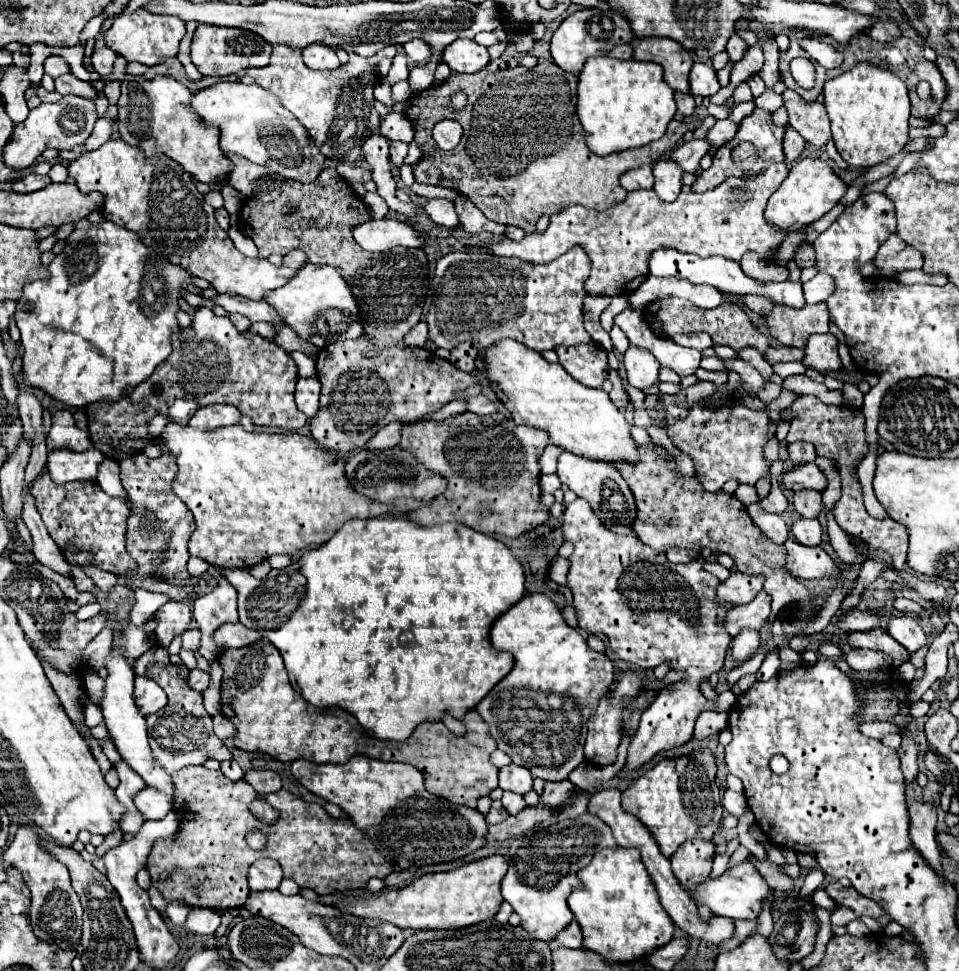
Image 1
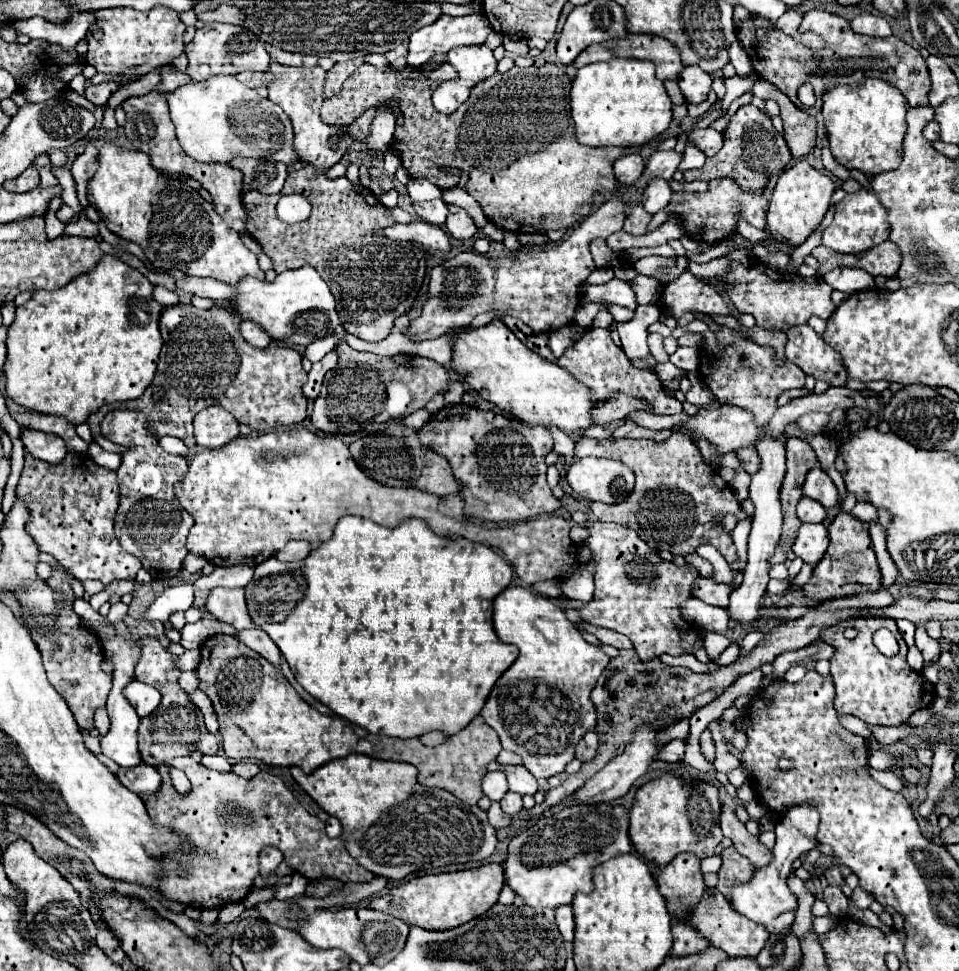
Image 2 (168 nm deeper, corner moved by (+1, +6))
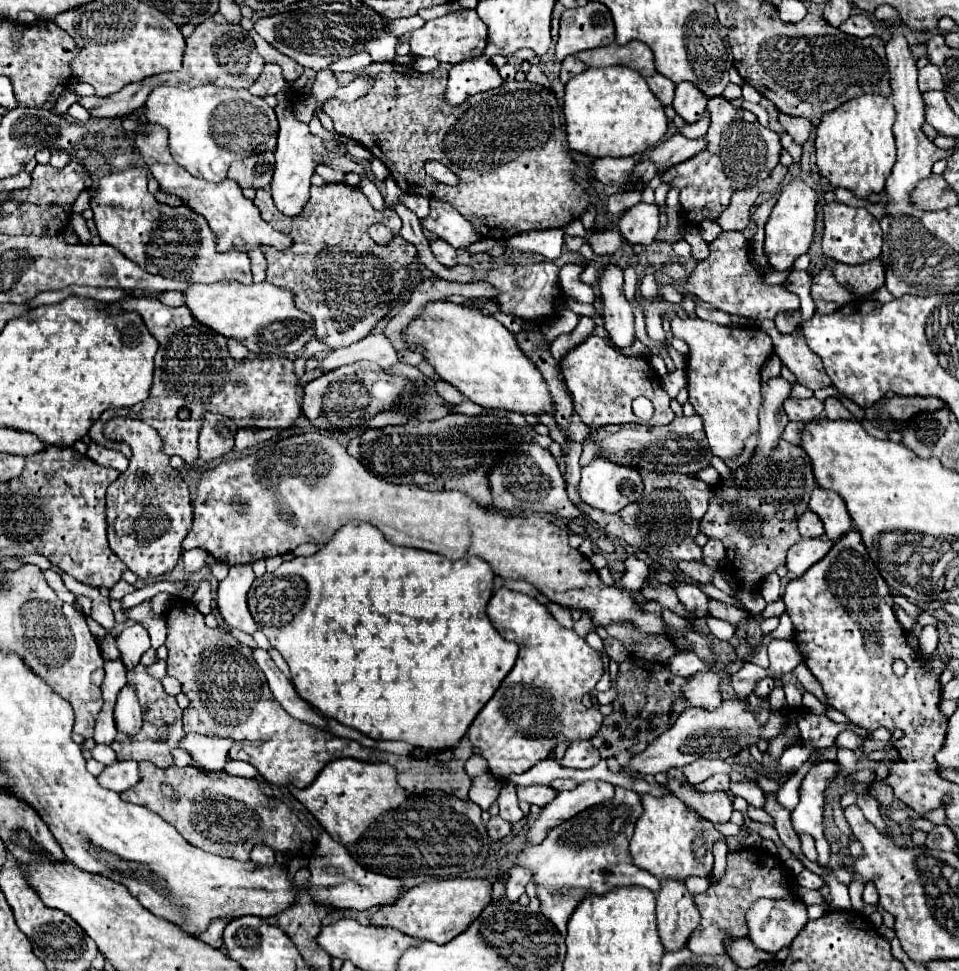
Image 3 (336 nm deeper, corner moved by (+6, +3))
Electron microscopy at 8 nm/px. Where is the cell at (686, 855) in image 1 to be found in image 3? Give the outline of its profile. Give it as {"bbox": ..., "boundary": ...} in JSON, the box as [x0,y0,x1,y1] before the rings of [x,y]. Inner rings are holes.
{"bbox":[657,878,699,950],"boundary":[[[663,878],[657,896],[657,926],[665,950],[685,946],[685,938],[697,928],[699,910],[693,894],[685,888],[683,880]]]}

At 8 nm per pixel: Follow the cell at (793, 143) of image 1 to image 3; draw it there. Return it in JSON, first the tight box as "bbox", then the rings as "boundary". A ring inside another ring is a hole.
{"bbox":[779,114,811,146],"boundary":[[[779,114],[779,122],[785,128],[785,132],[799,144],[803,146],[811,134],[811,122],[807,118],[797,118],[797,116],[789,116],[789,114]]]}

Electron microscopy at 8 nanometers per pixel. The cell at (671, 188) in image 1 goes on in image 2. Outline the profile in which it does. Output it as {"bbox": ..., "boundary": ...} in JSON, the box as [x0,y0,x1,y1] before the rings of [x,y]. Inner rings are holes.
{"bbox":[642,179,672,215],"boundary":[[[656,179],[648,185],[648,189],[644,191],[642,197],[642,205],[650,215],[656,215],[658,211],[662,211],[672,199],[672,189],[668,185],[668,181],[664,179]]]}

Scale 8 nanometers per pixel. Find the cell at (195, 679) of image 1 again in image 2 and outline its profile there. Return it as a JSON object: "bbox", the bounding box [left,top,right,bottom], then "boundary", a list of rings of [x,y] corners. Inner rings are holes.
{"bbox":[178,671,198,693],"boundary":[[[184,671],[184,673],[178,677],[178,685],[180,685],[186,693],[190,693],[190,691],[198,689],[198,677],[196,677],[192,671]]]}

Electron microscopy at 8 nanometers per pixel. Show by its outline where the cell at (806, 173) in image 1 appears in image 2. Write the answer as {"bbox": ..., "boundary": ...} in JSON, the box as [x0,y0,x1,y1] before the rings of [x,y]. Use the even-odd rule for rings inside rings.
{"bbox":[766,161,836,247],"boundary":[[[798,161],[788,171],[782,171],[774,187],[774,195],[766,215],[766,227],[772,239],[780,243],[784,241],[786,245],[792,245],[792,247],[802,245],[810,237],[810,233],[822,223],[834,189],[836,189],[834,181],[828,175],[810,167],[806,161]]]}

